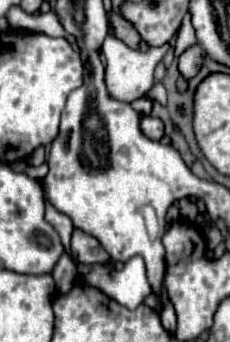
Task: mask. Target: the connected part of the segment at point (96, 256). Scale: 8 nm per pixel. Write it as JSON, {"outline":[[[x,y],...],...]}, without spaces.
{"outline":[[[74,229],[74,233],[72,233],[70,251],[80,263],[102,263],[102,265],[110,263],[110,255],[100,245],[100,241],[92,235],[82,233],[80,229]]]}

